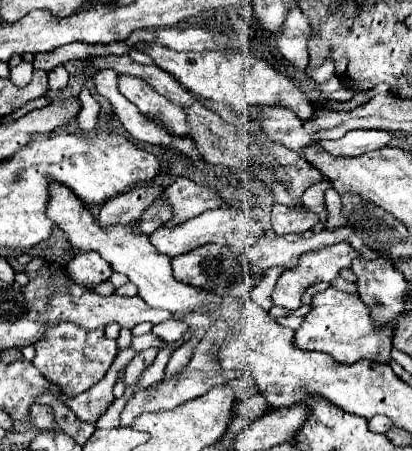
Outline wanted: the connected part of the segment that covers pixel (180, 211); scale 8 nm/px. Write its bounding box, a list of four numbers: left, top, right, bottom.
[165,178,227,228]

